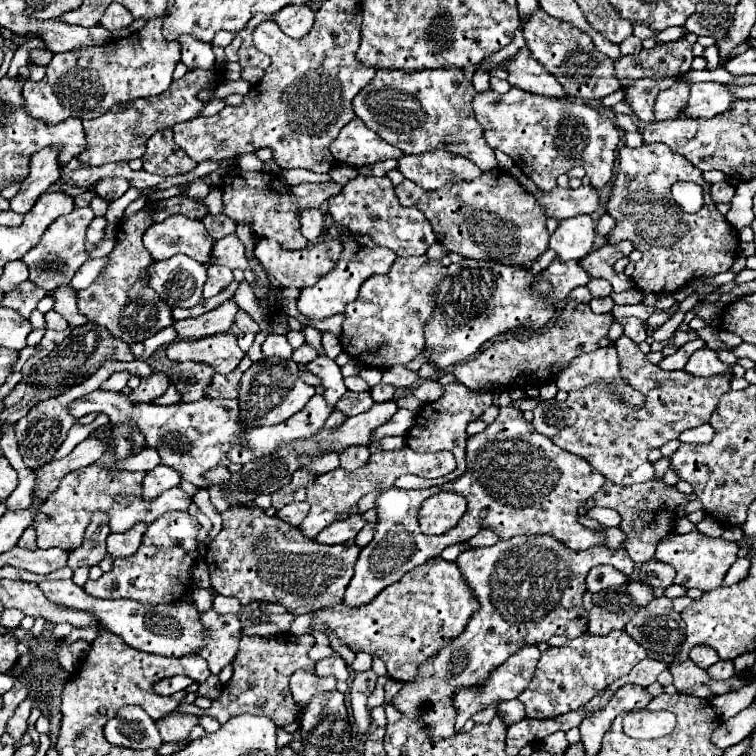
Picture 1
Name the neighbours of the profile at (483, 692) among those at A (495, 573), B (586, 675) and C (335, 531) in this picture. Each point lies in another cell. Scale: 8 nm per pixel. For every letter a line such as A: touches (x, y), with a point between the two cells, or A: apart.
A: touches (482, 683)
B: touches (533, 675)
C: apart

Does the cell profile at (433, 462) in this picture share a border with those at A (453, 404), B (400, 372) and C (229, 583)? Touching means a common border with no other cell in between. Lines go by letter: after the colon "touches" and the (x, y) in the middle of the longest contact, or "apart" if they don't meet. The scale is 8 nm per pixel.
A: touches (435, 452)
B: apart
C: touches (305, 535)

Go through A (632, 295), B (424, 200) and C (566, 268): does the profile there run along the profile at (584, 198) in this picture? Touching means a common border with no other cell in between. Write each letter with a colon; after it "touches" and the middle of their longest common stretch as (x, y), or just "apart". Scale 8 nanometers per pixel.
A: apart
B: touches (540, 205)
C: apart

